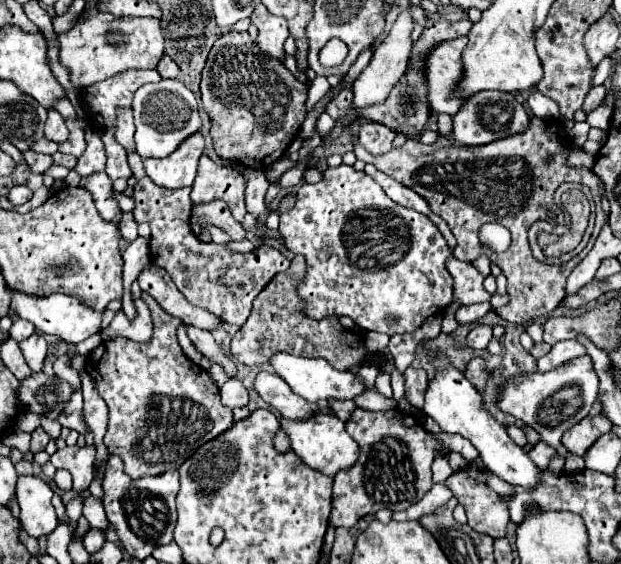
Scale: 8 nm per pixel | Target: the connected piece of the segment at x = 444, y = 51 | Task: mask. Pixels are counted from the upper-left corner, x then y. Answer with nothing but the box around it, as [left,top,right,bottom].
[422,37,466,115]

